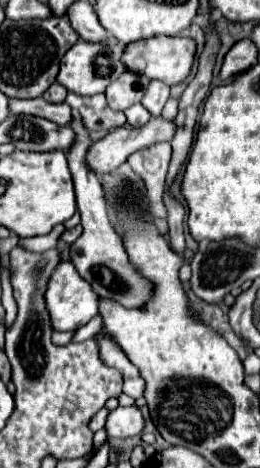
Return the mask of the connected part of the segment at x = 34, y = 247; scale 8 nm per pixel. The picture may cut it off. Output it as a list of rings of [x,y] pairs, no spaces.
[[[58,224],[58,226],[54,226],[48,234],[44,234],[44,236],[36,236],[36,238],[20,238],[20,240],[18,240],[18,246],[24,248],[24,250],[28,250],[28,252],[42,254],[42,252],[46,252],[46,250],[56,248],[56,242],[58,242],[58,238],[60,238],[62,232],[64,232],[64,226]]]

